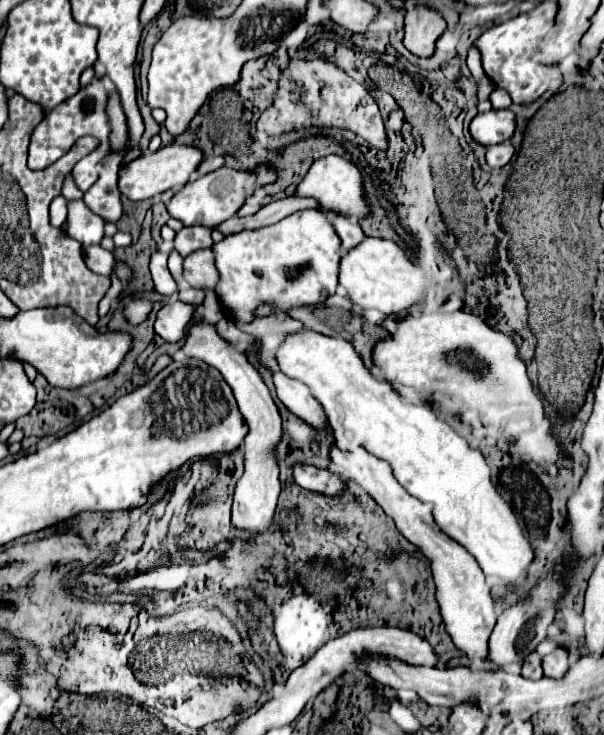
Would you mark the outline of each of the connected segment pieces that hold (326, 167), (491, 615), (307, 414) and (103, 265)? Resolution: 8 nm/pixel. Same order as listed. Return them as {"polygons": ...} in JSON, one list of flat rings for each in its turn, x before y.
{"polygons":[[[335,154,325,156,311,166,307,176,297,186,297,194,299,196,315,196,323,204,323,208,331,208,335,212,349,212,353,218,363,218,369,214,369,206,363,196,361,172,349,160,335,156]],[[333,446,331,450,331,460,337,472,355,480,383,508,383,512,395,520,397,530,411,544,421,548,421,552,431,560,435,586,437,586,437,602,441,608,441,618,447,634,451,636,453,644,459,650,463,650,471,660,479,664,487,664,489,636,497,622,497,614,493,610,489,586,485,584,485,574,481,572,475,558,471,558,461,544,457,544,439,530,439,526,431,516,431,506,411,498,405,492,405,488,395,480,395,476,391,476,391,466,385,460,379,460,369,452,363,452,363,448,355,452,339,452,337,446]],[[277,372,273,378,277,380,277,382,273,382,275,390,277,390,277,398,293,414,297,414,301,420,315,426,317,430,323,430,325,428,325,416,319,412,317,400,311,396,311,392,307,392,307,386,285,376,283,372]],[[85,246,83,248,83,260,89,270,101,276,111,276,113,268,113,254,101,246]]]}

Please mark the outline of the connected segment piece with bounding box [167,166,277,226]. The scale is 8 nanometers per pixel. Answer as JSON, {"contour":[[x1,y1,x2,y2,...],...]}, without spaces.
{"contour":[[261,166,253,172,241,172,241,170,231,170,231,168,219,168,211,174,205,174,193,182,187,182,181,190,175,192,175,196,167,202,167,212,171,218,181,220,185,226,215,226,233,216,241,206,247,196,251,196,257,188,265,184,273,184,277,180,275,172,269,166]]}

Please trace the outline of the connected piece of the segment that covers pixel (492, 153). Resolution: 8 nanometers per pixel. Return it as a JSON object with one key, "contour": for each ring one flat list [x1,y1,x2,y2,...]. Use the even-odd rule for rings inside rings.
{"contour":[[507,140,507,142,501,142,497,146,491,146,487,148,487,164,491,168,503,168,507,166,515,156,515,148,513,144]]}

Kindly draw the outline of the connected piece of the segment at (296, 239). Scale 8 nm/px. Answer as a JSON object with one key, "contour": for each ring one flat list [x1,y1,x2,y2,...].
{"contour":[[299,210,275,224,257,228,257,230,243,230,237,234,227,236,219,244,213,246,215,264,221,274,217,284,217,298,219,302,241,322,251,322,253,310,261,302,273,304,277,310,285,312,293,306,311,306,323,302,327,296,335,294,337,276,339,276,339,260,341,260,341,240,333,230,331,222,319,210]]}

